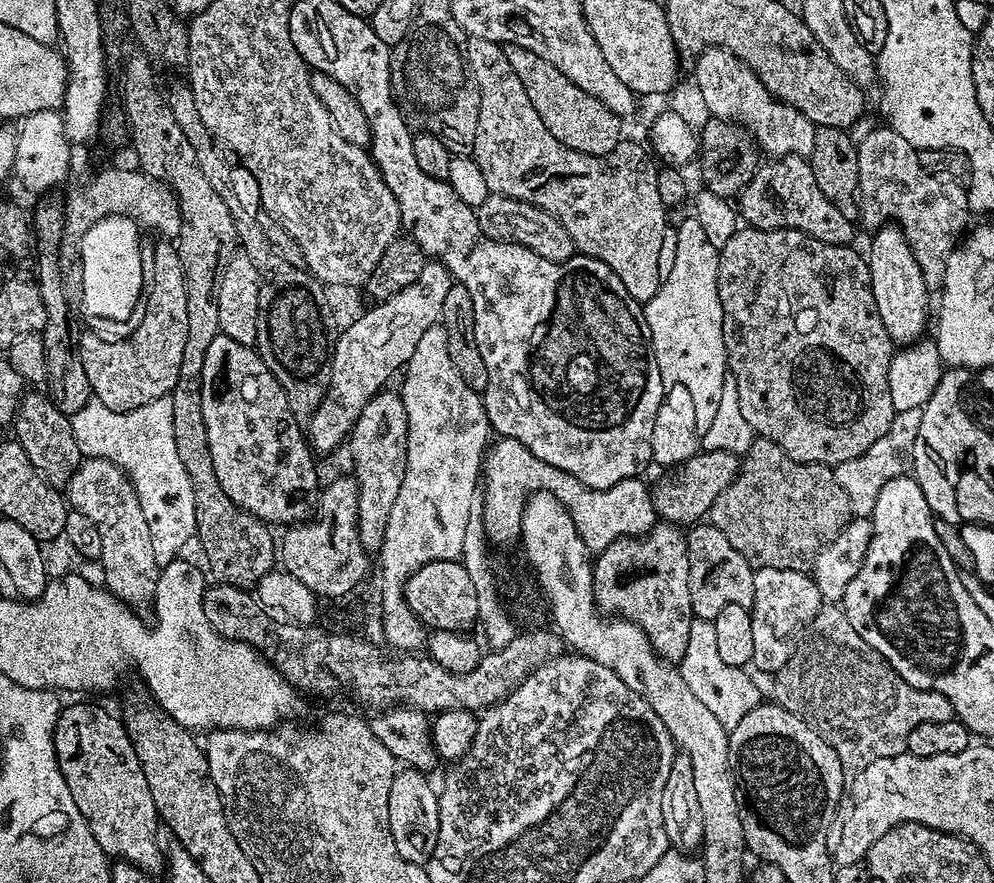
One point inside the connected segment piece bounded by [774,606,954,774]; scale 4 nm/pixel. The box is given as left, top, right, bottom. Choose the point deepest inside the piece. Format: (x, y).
(844, 690)

